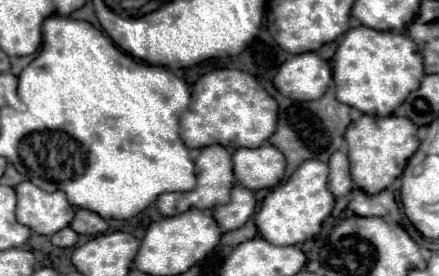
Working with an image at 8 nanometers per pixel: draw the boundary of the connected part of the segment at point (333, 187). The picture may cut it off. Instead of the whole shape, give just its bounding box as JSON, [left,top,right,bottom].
[329,152,353,196]

